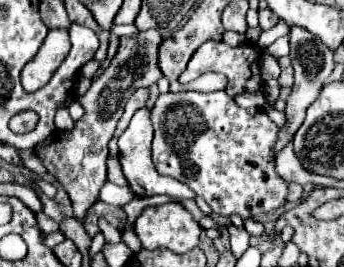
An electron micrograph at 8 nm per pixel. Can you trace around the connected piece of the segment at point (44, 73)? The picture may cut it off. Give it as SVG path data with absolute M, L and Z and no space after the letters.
M52 29L42 43L38 55L22 69L22 87L26 91L36 91L44 87L56 69L62 65L70 51L70 39L66 29Z

